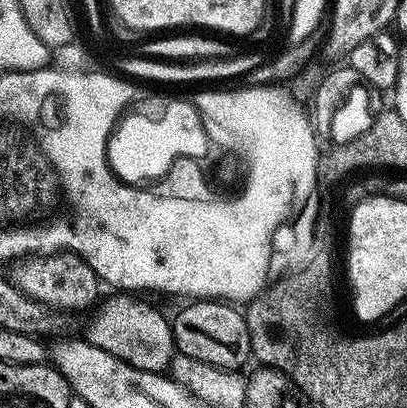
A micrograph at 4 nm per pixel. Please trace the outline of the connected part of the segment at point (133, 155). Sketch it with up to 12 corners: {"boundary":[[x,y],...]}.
{"boundary":[[136,84],[103,150],[117,184],[145,190],[155,169],[202,160],[194,101]]}

